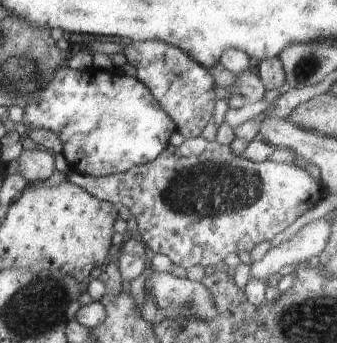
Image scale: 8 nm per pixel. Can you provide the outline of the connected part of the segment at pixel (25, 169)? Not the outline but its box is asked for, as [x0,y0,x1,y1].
[17,148,55,183]

